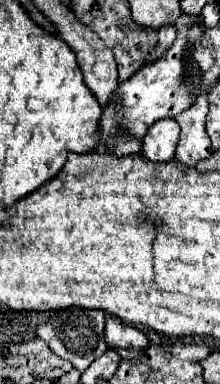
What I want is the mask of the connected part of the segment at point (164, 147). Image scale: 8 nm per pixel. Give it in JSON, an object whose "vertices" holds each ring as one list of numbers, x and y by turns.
{"vertices":[[161,119,151,125,147,135,143,137,143,157,153,163,165,163,175,157,179,141,179,125,175,119]]}

